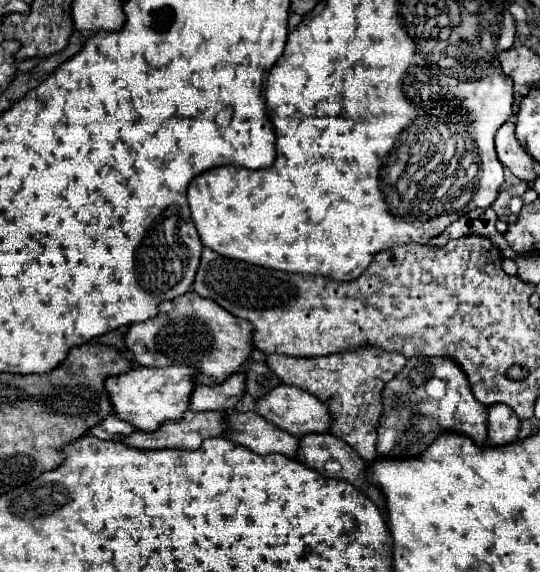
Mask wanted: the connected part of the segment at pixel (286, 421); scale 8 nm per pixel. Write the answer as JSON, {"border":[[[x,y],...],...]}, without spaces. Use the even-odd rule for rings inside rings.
{"border":[[[281,384],[281,386],[273,388],[273,392],[263,396],[257,404],[259,404],[259,414],[263,418],[267,418],[269,422],[273,422],[275,426],[279,426],[281,430],[285,430],[293,436],[301,438],[301,434],[327,434],[331,430],[329,408],[321,400],[317,400],[313,394],[309,394],[307,390]]]}

